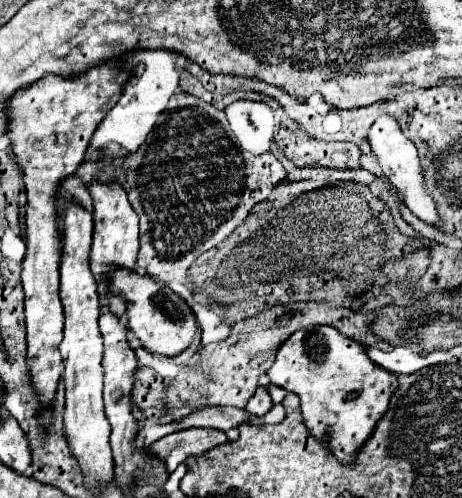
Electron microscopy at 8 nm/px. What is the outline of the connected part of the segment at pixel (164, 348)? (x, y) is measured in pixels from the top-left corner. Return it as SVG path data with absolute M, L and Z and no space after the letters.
M118 271L116 279L112 279L112 295L124 297L128 303L128 327L130 331L138 337L140 345L156 355L166 355L174 357L180 355L182 351L190 349L194 339L196 339L196 317L188 303L178 297L172 289L166 285L160 285L154 279L142 277L142 275L128 275L128 271Z

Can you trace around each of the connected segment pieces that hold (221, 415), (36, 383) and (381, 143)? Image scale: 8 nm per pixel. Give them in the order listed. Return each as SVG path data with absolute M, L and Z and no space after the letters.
M204 407L200 411L190 413L180 421L180 429L188 427L212 427L220 431L228 431L232 427L240 427L242 423L250 423L250 413L238 407Z
M108 61L100 63L96 67L86 69L84 73L76 77L56 77L48 75L32 85L20 87L6 103L6 133L12 141L12 151L14 151L14 161L24 173L24 187L26 187L26 255L22 263L22 285L26 293L26 329L28 329L28 367L32 373L32 387L36 387L36 393L40 395L40 401L48 405L56 393L58 379L62 375L62 357L58 351L58 345L62 341L62 323L64 323L64 313L62 313L62 303L60 303L60 255L62 255L62 237L60 229L56 223L56 193L62 185L62 181L70 175L76 173L78 165L84 159L84 153L90 145L90 139L100 125L100 121L106 117L106 113L118 103L124 85L118 85L116 75L120 73L120 63Z
M382 115L376 119L376 123L370 127L370 133L368 133L368 141L370 141L370 147L372 147L372 153L378 157L378 163L384 171L384 175L390 179L390 183L398 189L398 193L402 195L406 207L418 217L422 219L424 223L436 227L440 223L440 215L438 215L438 209L436 209L436 203L432 199L432 195L426 191L426 185L424 185L424 171L420 167L420 157L418 157L418 151L414 147L414 143L400 131L396 119L392 115Z

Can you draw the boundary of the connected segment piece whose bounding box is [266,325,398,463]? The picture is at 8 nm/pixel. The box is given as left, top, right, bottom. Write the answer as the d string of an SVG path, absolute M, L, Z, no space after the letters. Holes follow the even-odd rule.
M328 325L298 329L280 347L276 355L276 363L268 369L266 375L270 377L274 385L286 389L288 393L296 393L300 397L300 411L304 415L304 423L308 431L312 431L312 435L316 435L316 439L322 441L324 447L328 447L340 463L352 463L352 459L356 459L356 453L370 439L372 431L376 429L376 423L388 411L390 397L398 389L396 375L372 363L362 343L348 339L338 329L328 327ZM350 393L356 393L356 397L348 399Z

